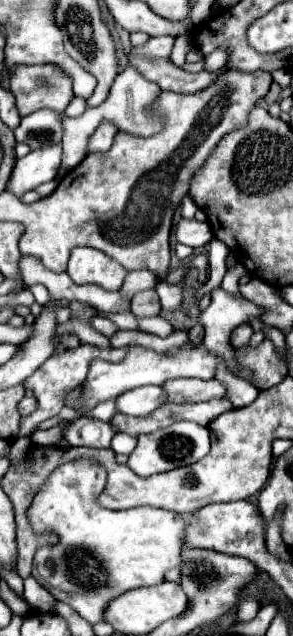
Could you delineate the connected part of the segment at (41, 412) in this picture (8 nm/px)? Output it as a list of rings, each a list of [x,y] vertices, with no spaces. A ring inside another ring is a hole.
[[[80,344],[76,350],[66,350],[62,354],[54,354],[50,356],[50,360],[46,360],[46,364],[42,364],[42,368],[38,368],[38,372],[34,372],[34,376],[28,376],[26,382],[24,382],[24,388],[30,390],[36,400],[38,400],[38,408],[34,414],[22,418],[22,430],[20,430],[20,436],[30,436],[40,422],[56,416],[62,408],[64,408],[64,396],[78,388],[84,378],[86,378],[86,372],[88,372],[88,364],[90,360],[94,358],[102,358],[102,360],[110,360],[110,362],[118,362],[126,356],[126,348],[94,348],[94,346],[88,346],[88,344]]]

